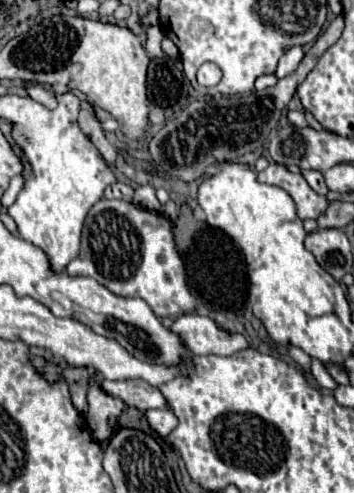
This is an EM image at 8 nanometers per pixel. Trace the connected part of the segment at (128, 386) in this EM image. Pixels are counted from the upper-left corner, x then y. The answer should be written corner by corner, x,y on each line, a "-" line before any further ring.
102,379
100,387
122,399
126,405
134,405
142,411
148,409
168,409
168,401
164,401
164,395
160,393
160,389
152,389
152,385
148,385
146,381
108,381

